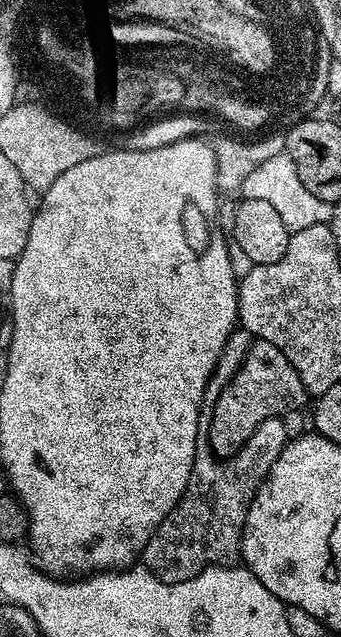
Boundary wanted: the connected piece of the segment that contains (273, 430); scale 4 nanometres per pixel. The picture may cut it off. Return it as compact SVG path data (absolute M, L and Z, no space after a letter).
M281 418L263 422L234 456L222 460L210 452L208 435L198 435L189 484L181 500L147 542L144 567L168 584L189 580L205 568L238 567L239 561L234 556L181 556L181 544L241 544L241 531L245 529L245 519L257 489L290 439L291 432L285 429L285 422Z

